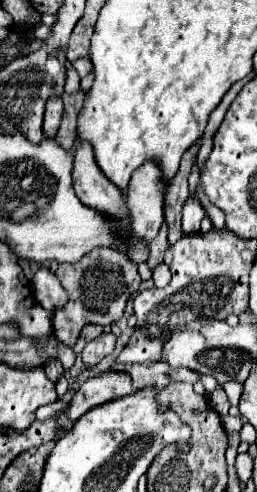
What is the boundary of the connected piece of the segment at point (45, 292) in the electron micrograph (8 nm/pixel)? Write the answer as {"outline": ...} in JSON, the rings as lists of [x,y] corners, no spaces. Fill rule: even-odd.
{"outline":[[[40,267],[34,273],[30,285],[32,285],[32,293],[34,293],[36,301],[50,313],[56,311],[56,307],[62,307],[66,303],[66,293],[64,293],[60,281],[56,279],[56,275],[48,267]]]}

